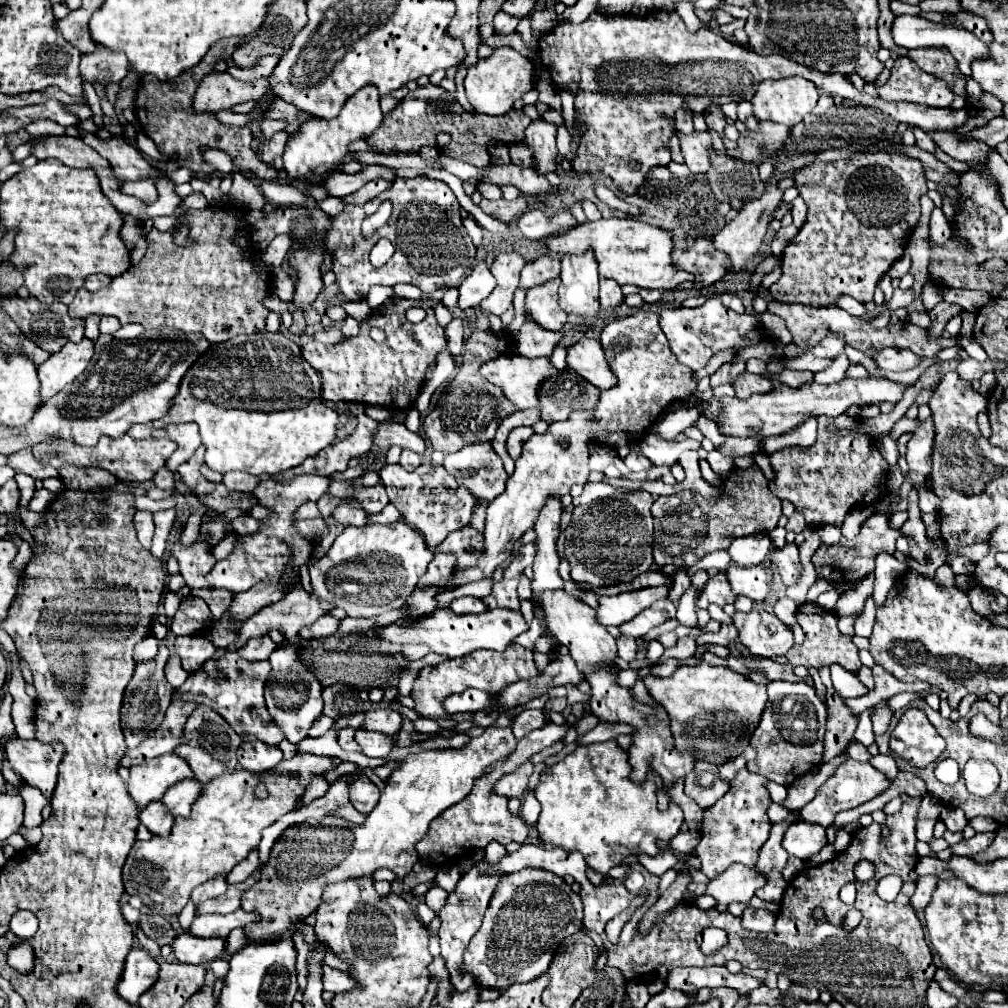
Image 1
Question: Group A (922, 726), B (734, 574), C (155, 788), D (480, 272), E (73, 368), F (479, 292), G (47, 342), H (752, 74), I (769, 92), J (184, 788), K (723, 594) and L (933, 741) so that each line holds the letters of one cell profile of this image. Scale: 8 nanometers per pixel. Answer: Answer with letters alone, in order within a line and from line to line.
A L
B
C
D F
E
G
H
I
J
K

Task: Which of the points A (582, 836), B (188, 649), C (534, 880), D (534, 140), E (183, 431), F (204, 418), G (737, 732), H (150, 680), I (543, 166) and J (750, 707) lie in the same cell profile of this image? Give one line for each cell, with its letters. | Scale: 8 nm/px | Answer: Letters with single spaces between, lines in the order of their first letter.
A
B
C
D I
E
F
G J
H

